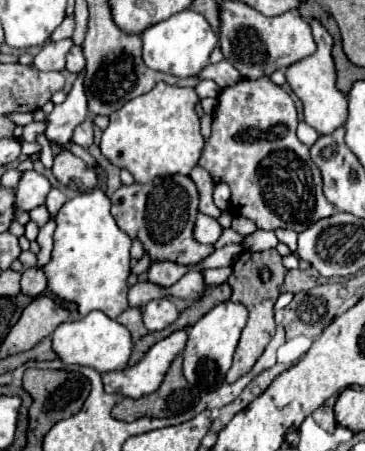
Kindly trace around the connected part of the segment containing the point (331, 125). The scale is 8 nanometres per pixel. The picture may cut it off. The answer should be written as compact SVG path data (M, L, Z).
M311 20L311 28L313 28L313 38L317 42L317 52L311 54L309 58L303 58L301 62L295 62L293 66L289 66L285 70L285 76L287 76L287 82L289 82L291 90L303 102L305 122L311 128L315 128L319 134L333 134L333 130L337 130L339 126L345 124L347 98L335 86L337 74L335 74L335 64L333 64L333 58L331 58L333 38L329 36L329 32L317 20Z

